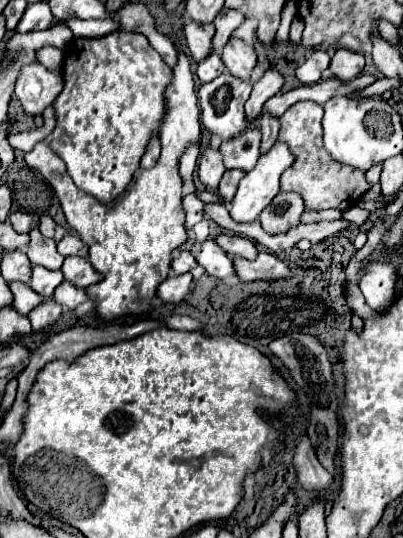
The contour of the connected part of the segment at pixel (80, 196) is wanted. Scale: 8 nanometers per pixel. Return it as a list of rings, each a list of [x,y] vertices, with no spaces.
[[[180,50],[178,64],[174,68],[174,80],[166,90],[168,114],[160,128],[162,154],[154,168],[138,170],[124,190],[110,206],[88,196],[66,172],[66,164],[50,150],[46,142],[38,142],[32,152],[24,156],[26,164],[38,170],[46,182],[54,188],[68,224],[80,232],[80,240],[90,248],[90,264],[104,278],[96,286],[88,286],[86,294],[94,302],[94,314],[102,322],[112,322],[126,316],[142,316],[150,312],[160,282],[168,278],[172,252],[186,242],[182,202],[182,180],[178,176],[178,162],[186,148],[200,140],[200,110],[194,92],[194,80],[190,62]]]

